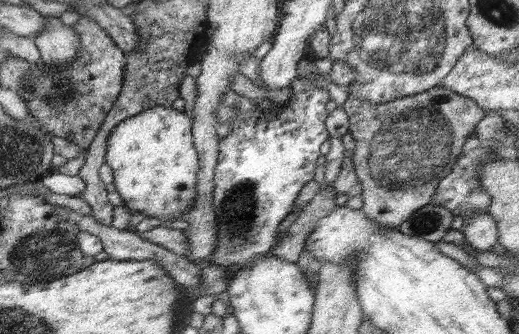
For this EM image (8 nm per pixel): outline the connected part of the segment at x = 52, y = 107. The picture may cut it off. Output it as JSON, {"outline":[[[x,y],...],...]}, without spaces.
{"outline":[[[83,16],[71,26],[83,41],[80,54],[68,67],[47,66],[43,62],[33,67],[37,82],[31,86],[31,98],[26,100],[27,110],[52,136],[60,136],[87,150],[92,146],[109,111],[123,90],[124,64],[127,53],[116,44],[90,16]]]}

